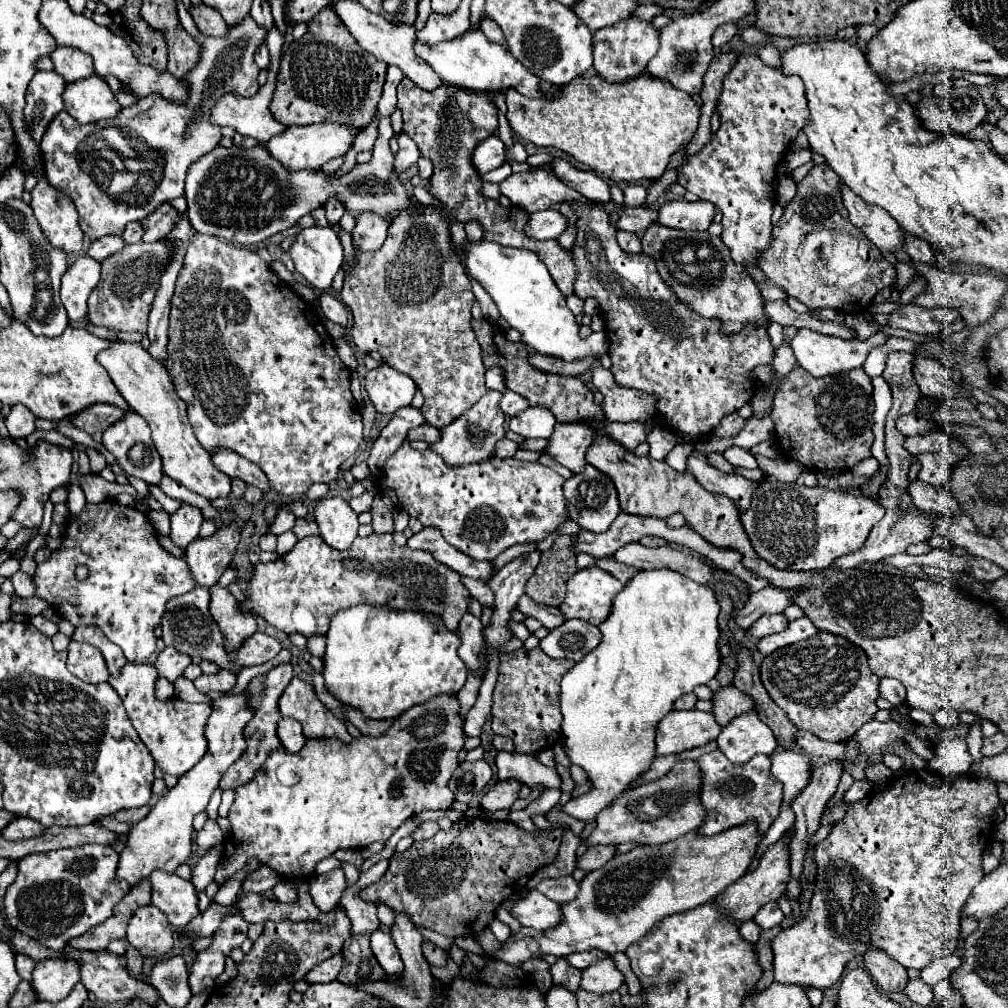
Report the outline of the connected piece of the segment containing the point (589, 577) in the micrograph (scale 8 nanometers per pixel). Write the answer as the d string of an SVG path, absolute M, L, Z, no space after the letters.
M590 566L578 570L568 580L566 600L560 610L564 610L564 616L568 620L578 618L592 626L600 626L600 622L604 622L610 614L612 600L620 588L622 584L602 568Z

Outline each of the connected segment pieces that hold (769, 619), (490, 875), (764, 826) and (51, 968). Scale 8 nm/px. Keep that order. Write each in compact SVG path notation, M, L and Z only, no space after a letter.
M772 614L772 616L762 616L760 620L756 620L750 628L748 634L754 638L764 638L770 634L778 634L788 626L788 622L784 620L784 614Z
M462 818L448 832L438 830L432 838L414 842L406 852L394 854L390 858L390 866L382 876L382 880L360 890L360 898L374 906L384 904L394 912L402 912L416 926L426 926L448 938L476 936L480 930L484 930L490 924L490 920L496 916L498 906L508 896L526 888L528 880L538 868L552 864L556 860L562 834L564 834L562 828L552 828L552 830L538 828L536 832L526 832L512 822Z
M720 750L704 754L696 760L702 772L702 790L700 802L706 810L706 820L698 828L702 836L714 836L728 828L756 822L758 834L766 834L770 824L776 820L780 812L782 788L780 782L770 772L768 756L754 756L748 764L732 764Z
M44 960L36 964L30 984L38 1000L58 1002L68 996L78 980L80 972L76 972L76 964L72 964L72 960Z

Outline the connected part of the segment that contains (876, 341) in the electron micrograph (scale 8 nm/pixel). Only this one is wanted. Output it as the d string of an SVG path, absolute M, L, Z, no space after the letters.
M798 330L798 334L792 338L790 346L792 346L792 352L798 360L798 364L810 372L814 378L822 378L826 374L838 374L838 372L846 372L846 370L852 370L852 368L860 368L868 356L868 352L880 344L884 344L884 338L886 334L884 332L878 332L874 334L872 338L868 340L836 340L834 336L826 336L826 334L818 334L814 330Z

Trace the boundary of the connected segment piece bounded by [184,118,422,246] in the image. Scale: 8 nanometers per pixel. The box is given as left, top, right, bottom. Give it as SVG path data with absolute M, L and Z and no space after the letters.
M390 118L380 120L378 130L380 136L374 144L372 160L366 164L356 164L346 176L322 172L320 168L292 172L280 164L264 144L256 144L252 148L218 146L200 156L188 168L184 192L188 202L188 220L198 234L212 234L234 244L250 246L296 226L302 216L322 208L330 198L338 200L348 212L354 214L374 212L384 218L394 218L400 212L408 212L410 216L418 216L422 206L412 198L394 172L394 154L388 146L388 140L394 136Z

